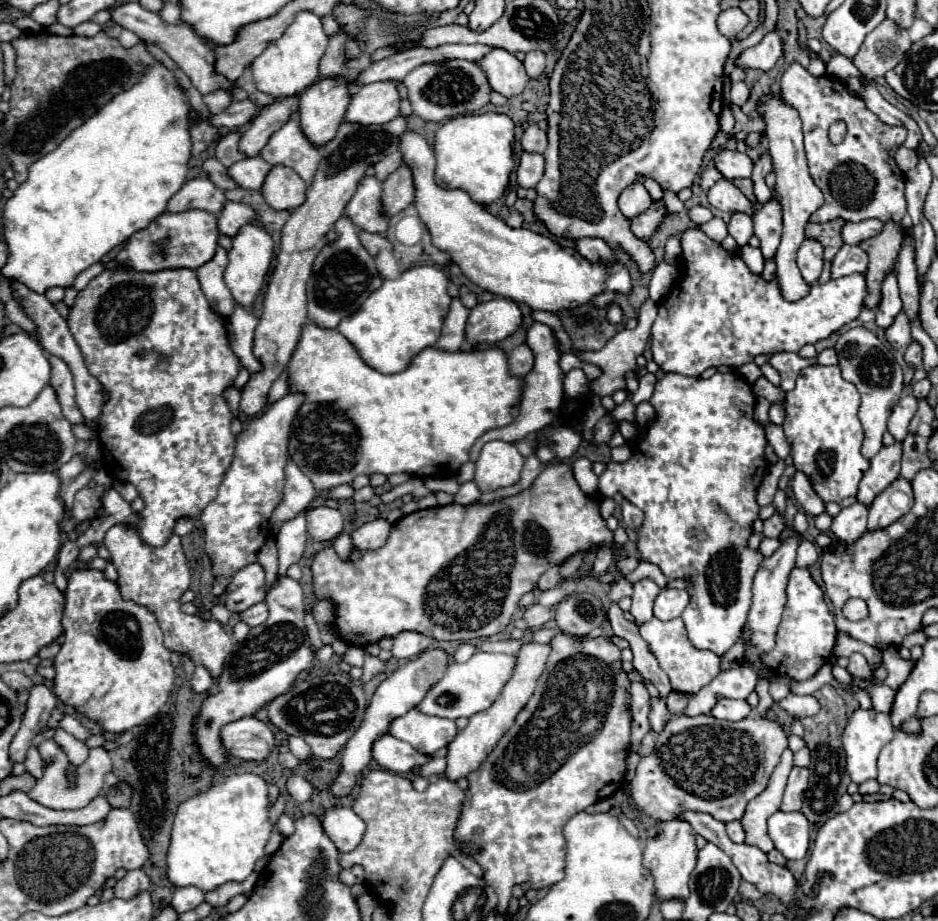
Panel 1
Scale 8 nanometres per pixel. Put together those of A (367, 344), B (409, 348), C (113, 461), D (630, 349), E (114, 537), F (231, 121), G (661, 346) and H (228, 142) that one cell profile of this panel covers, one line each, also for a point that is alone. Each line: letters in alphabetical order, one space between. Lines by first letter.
A B
C
D
E
F
G
H

